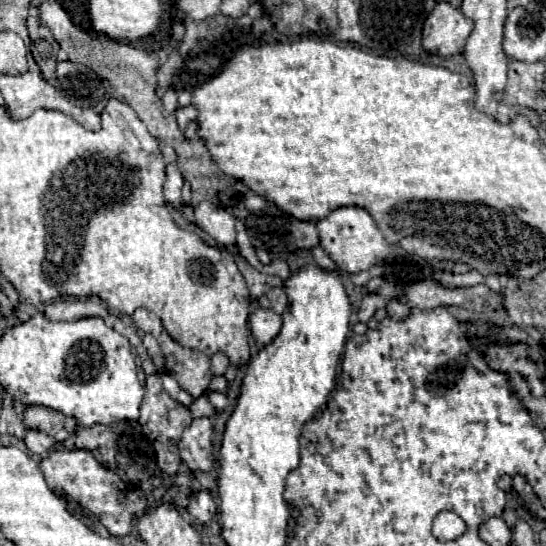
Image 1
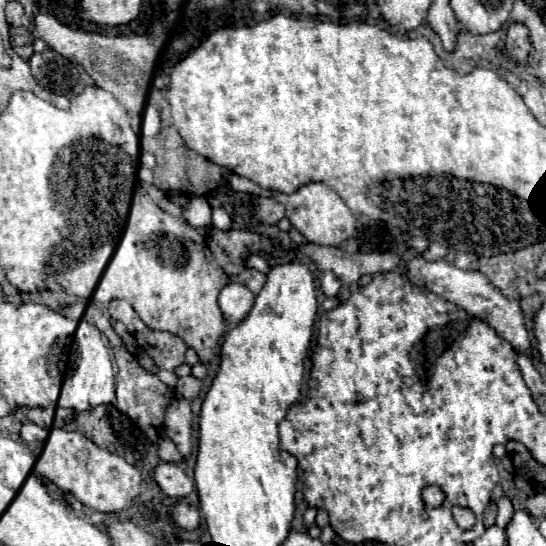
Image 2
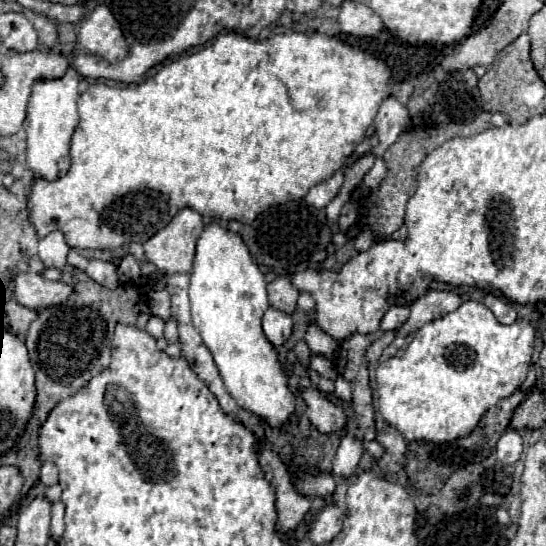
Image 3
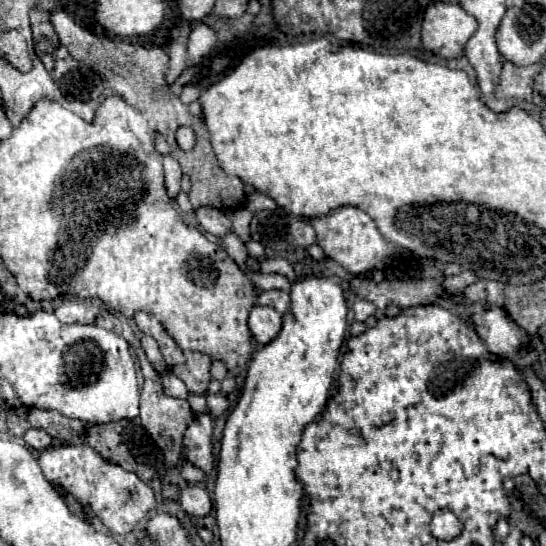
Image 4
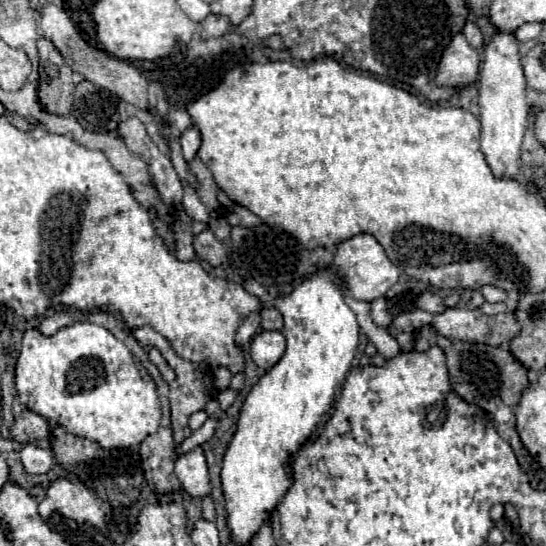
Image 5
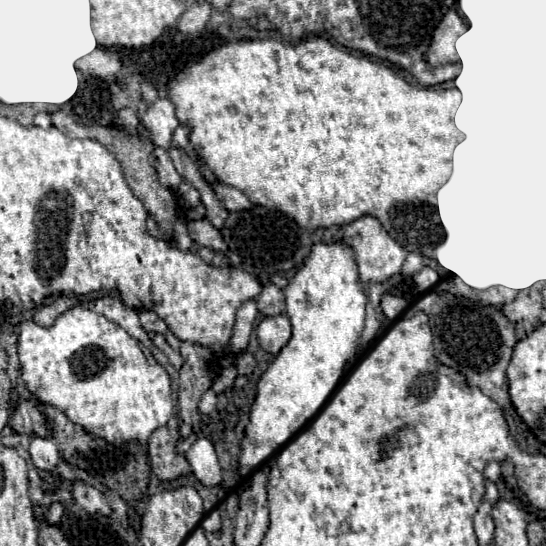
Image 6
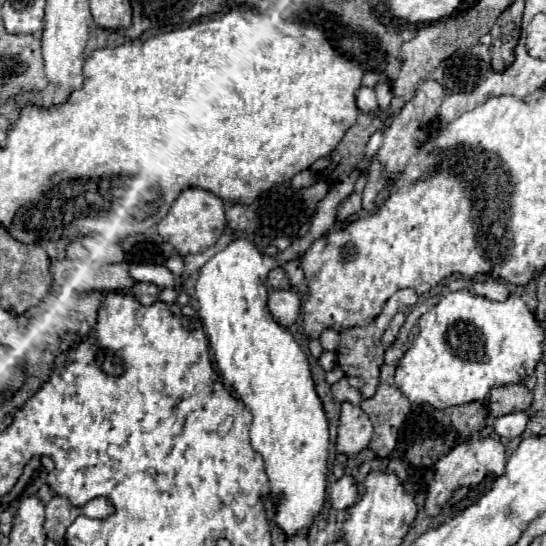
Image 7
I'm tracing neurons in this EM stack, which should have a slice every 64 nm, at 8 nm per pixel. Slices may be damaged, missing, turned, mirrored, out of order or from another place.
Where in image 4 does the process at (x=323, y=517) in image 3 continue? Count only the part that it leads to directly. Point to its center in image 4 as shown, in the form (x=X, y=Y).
(x=195, y=501)

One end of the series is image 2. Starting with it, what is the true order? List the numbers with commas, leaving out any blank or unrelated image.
2, 4, 1, 7, 5, 6, 3

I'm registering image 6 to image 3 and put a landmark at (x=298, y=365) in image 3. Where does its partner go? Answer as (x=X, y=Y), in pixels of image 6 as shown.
(x=255, y=372)

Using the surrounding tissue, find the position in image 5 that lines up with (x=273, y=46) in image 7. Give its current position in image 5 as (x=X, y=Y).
(x=287, y=89)

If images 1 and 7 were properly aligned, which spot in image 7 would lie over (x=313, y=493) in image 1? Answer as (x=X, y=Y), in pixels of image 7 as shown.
(x=237, y=474)

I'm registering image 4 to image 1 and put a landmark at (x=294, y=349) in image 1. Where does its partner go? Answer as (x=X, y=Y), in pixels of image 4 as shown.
(x=294, y=349)

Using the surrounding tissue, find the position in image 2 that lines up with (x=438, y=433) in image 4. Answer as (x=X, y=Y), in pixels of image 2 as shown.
(x=421, y=405)

